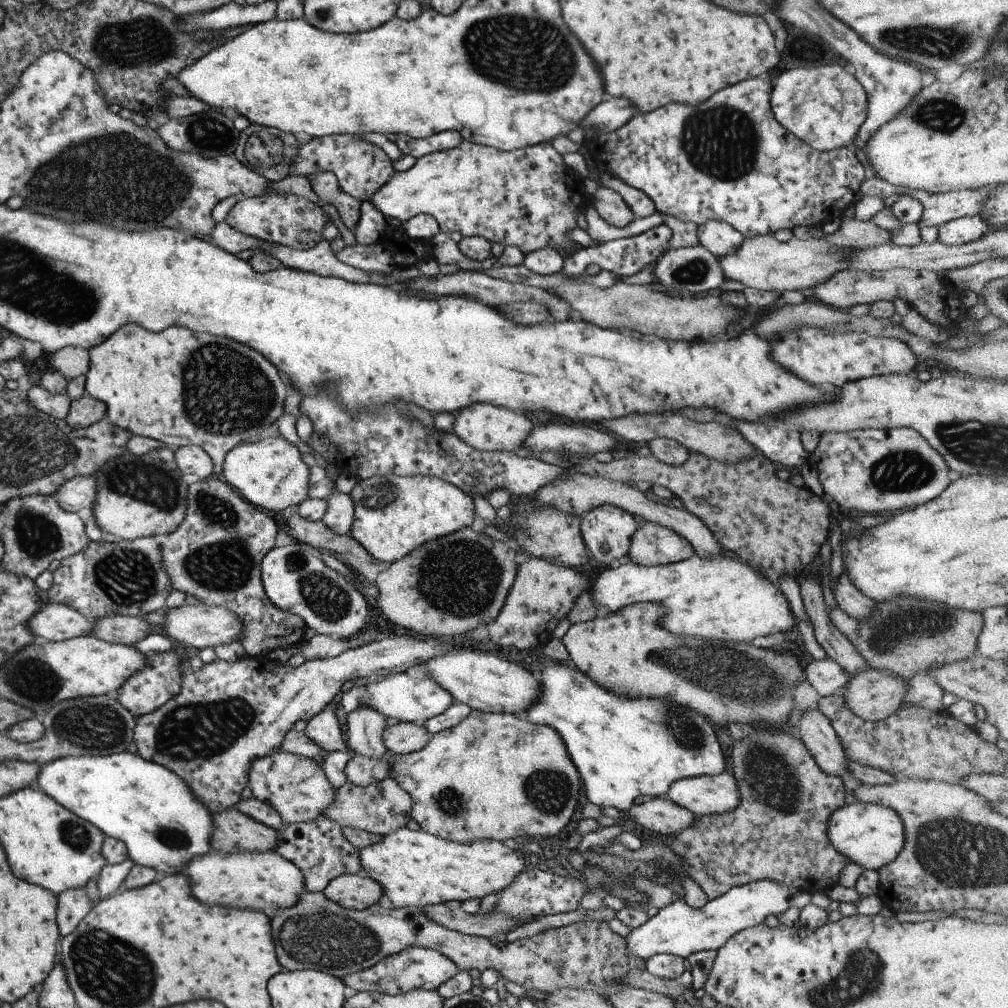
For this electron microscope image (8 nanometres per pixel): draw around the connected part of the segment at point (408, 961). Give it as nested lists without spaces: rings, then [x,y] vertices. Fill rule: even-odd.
[[[410,947],[399,953],[391,954],[366,970],[347,974],[342,980],[358,993],[381,992],[387,995],[406,994],[414,989],[436,991],[437,988],[456,976],[459,966],[441,952],[426,947]]]

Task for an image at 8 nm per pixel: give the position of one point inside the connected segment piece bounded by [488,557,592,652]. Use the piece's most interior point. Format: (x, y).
(543, 593)

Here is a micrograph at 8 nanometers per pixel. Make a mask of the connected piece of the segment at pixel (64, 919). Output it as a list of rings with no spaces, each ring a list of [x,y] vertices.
[[[68,889],[59,894],[56,909],[57,925],[60,938],[74,932],[76,927],[91,911],[93,903],[84,889]]]

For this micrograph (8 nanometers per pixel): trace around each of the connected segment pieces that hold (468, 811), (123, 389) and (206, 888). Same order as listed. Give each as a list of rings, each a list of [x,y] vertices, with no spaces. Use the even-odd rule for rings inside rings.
[[[474,710],[458,726],[431,735],[429,743],[422,750],[412,751],[411,753],[402,755],[398,761],[391,764],[391,773],[389,776],[389,778],[396,780],[412,797],[413,807],[411,810],[411,818],[414,818],[418,822],[421,829],[428,834],[454,841],[455,843],[486,839],[503,841],[507,838],[518,838],[518,836],[534,837],[540,839],[540,841],[558,837],[558,834],[566,828],[566,824],[570,822],[570,818],[576,812],[578,798],[580,798],[580,792],[582,792],[583,786],[576,765],[571,761],[565,742],[557,730],[554,730],[548,725],[530,722],[526,716],[518,716],[510,713],[483,713],[482,711]]]
[[[126,324],[104,344],[91,348],[89,359],[90,368],[85,374],[86,394],[104,402],[107,419],[112,424],[133,435],[162,441],[172,449],[199,446],[214,461],[215,471],[220,469],[229,450],[244,441],[258,440],[283,414],[288,384],[280,378],[276,366],[248,346],[226,338],[194,334],[178,326],[152,334],[136,324]]]
[[[212,850],[204,856],[193,858],[178,872],[190,876],[194,896],[208,906],[244,908],[270,915],[292,907],[306,892],[302,871],[276,851],[226,854]]]

